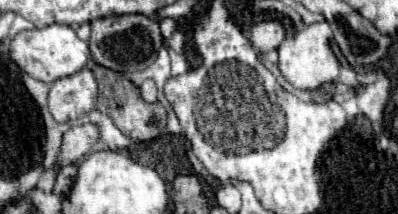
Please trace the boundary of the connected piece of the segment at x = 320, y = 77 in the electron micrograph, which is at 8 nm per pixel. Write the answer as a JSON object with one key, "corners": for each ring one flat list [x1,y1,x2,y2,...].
{"corners":[[328,22,310,24,304,30,296,32,292,38,284,38,284,42,278,48,278,68,282,76,298,90,318,90,324,84,336,82,340,64,330,48,330,40,332,40,332,30]]}

